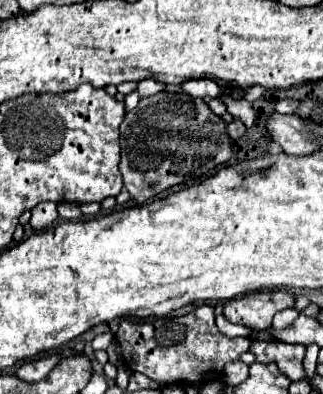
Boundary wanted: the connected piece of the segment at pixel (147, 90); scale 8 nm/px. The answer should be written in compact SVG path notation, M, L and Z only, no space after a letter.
M147 78L147 80L141 80L141 82L137 84L137 90L139 90L139 94L145 98L145 96L151 96L151 94L157 94L157 92L165 90L165 84L161 84L161 82L153 80L153 78Z

